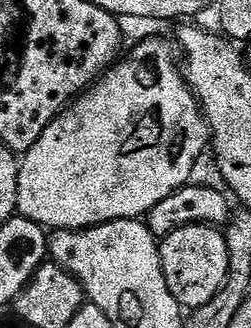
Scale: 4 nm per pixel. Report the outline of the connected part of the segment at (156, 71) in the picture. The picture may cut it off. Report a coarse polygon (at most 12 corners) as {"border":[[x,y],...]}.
{"border":[[166,41],[74,98],[18,167],[47,231],[145,218],[208,126]]}

